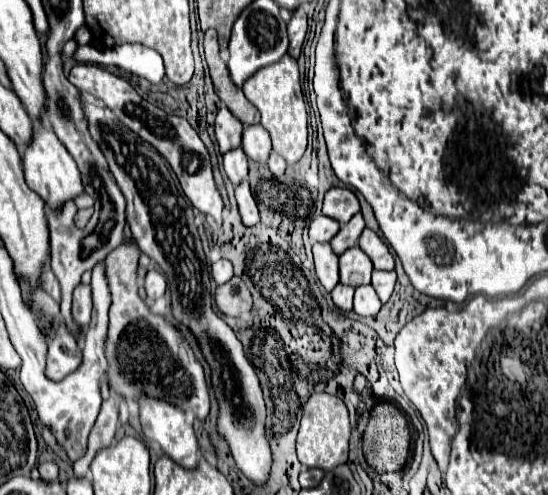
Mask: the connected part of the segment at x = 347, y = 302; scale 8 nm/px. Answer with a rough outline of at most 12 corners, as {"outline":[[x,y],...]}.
{"outline":[[337,284],[331,298],[337,308],[349,312],[353,308],[351,286]]}

